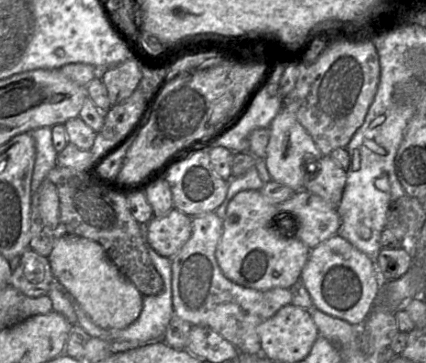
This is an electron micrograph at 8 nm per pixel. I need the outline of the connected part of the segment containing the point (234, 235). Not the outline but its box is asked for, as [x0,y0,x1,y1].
[215,190,311,291]

